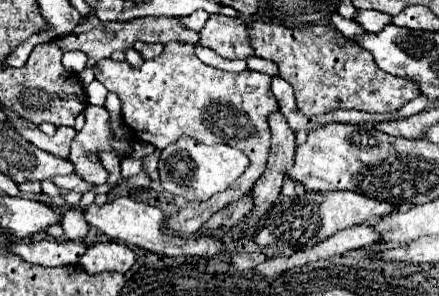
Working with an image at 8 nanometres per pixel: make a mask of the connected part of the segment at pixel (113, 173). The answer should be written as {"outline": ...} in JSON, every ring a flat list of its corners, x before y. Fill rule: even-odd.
{"outline":[[100,151,99,157,104,167,110,173,106,183,112,187,115,186,121,178,118,155,112,153,112,151]]}

